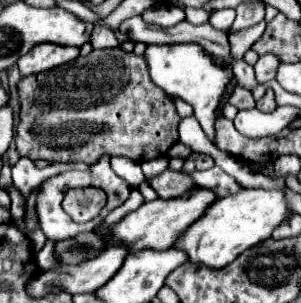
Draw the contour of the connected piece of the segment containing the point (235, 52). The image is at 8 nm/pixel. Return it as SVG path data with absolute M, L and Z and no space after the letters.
M266 21L254 25L254 27L248 27L244 31L234 31L232 35L228 35L230 39L230 55L236 59L242 59L244 53L254 45L254 41L258 41L258 37L264 33L264 27L266 27Z

